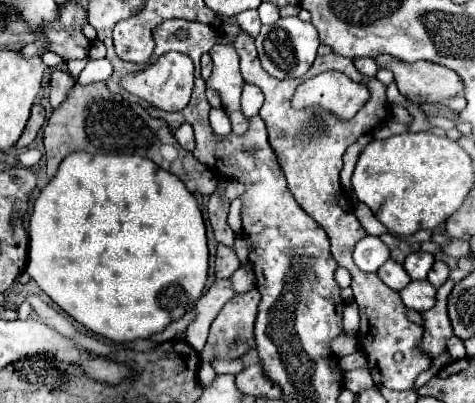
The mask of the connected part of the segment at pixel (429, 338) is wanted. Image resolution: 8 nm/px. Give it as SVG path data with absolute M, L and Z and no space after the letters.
M449 279L447 283L443 283L437 289L437 303L433 309L423 313L425 325L423 325L423 341L421 341L421 349L425 349L425 353L429 357L437 357L441 351L447 349L447 339L453 335L451 329L451 321L447 315L447 297L453 289L453 281Z

